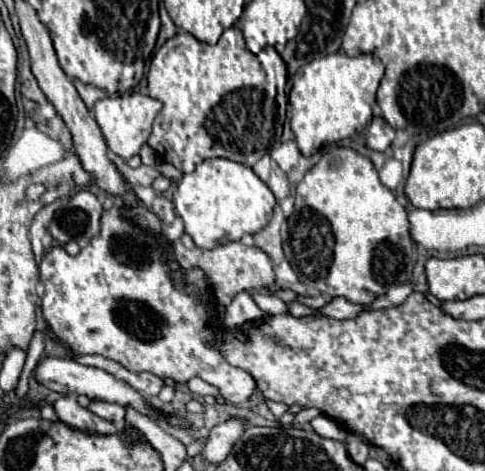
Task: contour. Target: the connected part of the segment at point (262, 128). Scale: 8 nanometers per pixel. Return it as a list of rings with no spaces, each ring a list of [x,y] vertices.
[[[237,28],[237,48],[223,42],[209,46],[193,38],[189,32],[179,30],[155,52],[149,66],[147,74],[149,96],[161,100],[163,108],[155,118],[153,132],[147,144],[157,152],[157,156],[163,162],[173,164],[181,172],[193,172],[199,162],[215,156],[253,166],[259,158],[263,158],[269,152],[269,142],[273,136],[273,124],[275,124],[273,120],[277,108],[263,108],[263,100],[267,84],[265,77],[267,73],[274,72],[275,60],[278,61],[277,53],[273,47],[268,47],[268,52],[264,50],[258,55],[249,52],[245,48],[239,28]]]

